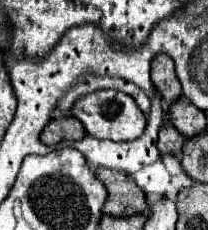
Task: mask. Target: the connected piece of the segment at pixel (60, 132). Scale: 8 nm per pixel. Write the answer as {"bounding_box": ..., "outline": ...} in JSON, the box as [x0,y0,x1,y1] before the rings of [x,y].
{"bounding_box":[40,116,86,144],"outline":[[[62,116],[62,118],[54,118],[40,134],[40,140],[44,144],[58,144],[58,142],[74,142],[74,140],[82,140],[86,136],[84,124],[74,118],[74,116]]]}

